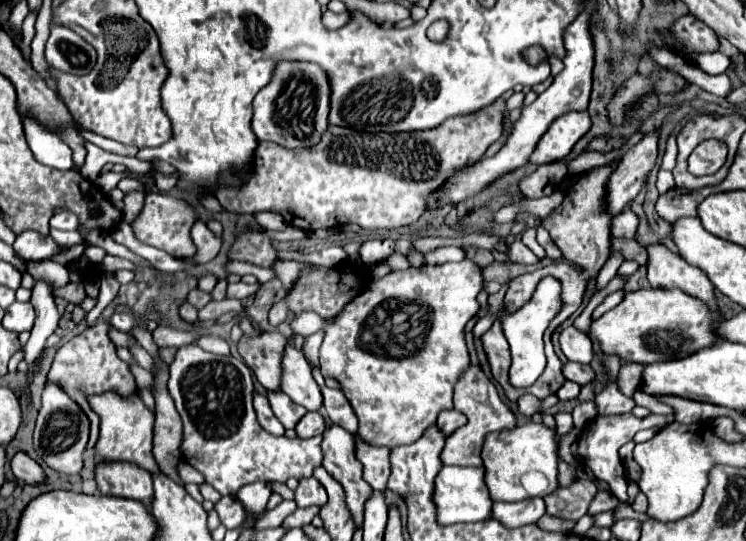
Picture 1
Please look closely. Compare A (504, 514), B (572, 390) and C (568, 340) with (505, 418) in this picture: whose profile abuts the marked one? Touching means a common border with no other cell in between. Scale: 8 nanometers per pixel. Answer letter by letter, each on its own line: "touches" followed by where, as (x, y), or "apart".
A: apart
B: apart
C: apart

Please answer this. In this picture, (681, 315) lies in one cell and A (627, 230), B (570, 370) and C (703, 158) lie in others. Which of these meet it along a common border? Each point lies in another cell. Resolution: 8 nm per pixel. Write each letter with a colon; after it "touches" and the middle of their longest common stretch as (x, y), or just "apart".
A: apart
B: apart
C: apart

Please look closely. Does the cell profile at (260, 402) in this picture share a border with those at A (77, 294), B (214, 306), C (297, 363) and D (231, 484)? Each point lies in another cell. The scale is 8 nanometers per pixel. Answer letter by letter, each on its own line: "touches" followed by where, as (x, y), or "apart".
A: apart
B: apart
C: apart
D: touches (258, 421)

